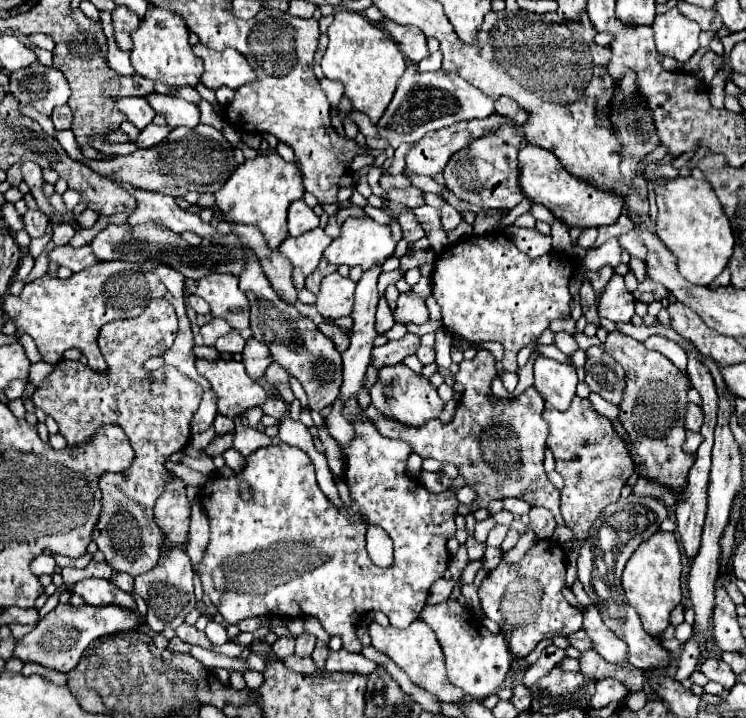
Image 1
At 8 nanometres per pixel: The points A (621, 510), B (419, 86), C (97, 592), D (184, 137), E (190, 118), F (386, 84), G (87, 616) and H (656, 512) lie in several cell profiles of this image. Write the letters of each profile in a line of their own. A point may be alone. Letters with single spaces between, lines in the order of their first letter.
A H
B
C
D
E
F
G

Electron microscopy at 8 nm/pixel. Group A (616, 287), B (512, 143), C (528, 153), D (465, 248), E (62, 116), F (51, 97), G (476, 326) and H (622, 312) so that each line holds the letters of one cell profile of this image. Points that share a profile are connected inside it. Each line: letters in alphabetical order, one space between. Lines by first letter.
A H
B
C
D G
E
F

